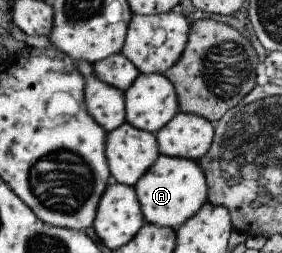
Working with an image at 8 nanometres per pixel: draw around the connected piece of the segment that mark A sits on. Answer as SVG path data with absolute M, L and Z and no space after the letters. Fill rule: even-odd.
M159 154L132 186L145 223L174 230L195 215L207 201L206 181L200 165L185 158Z

